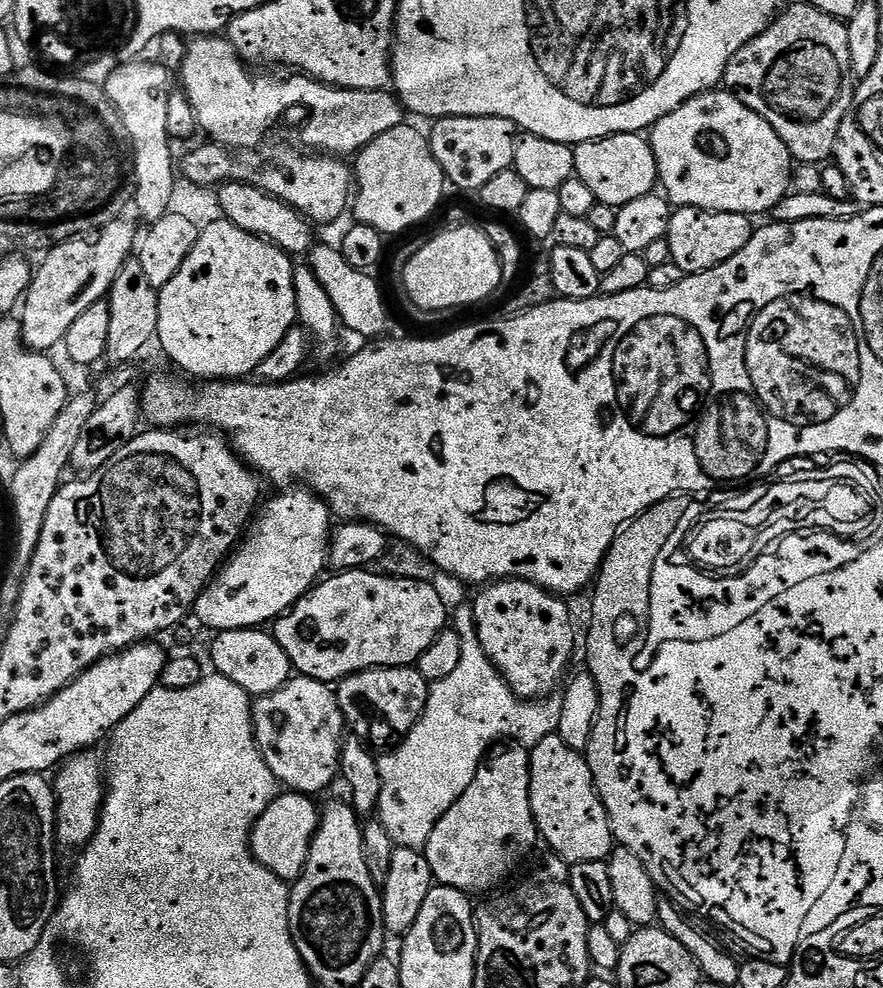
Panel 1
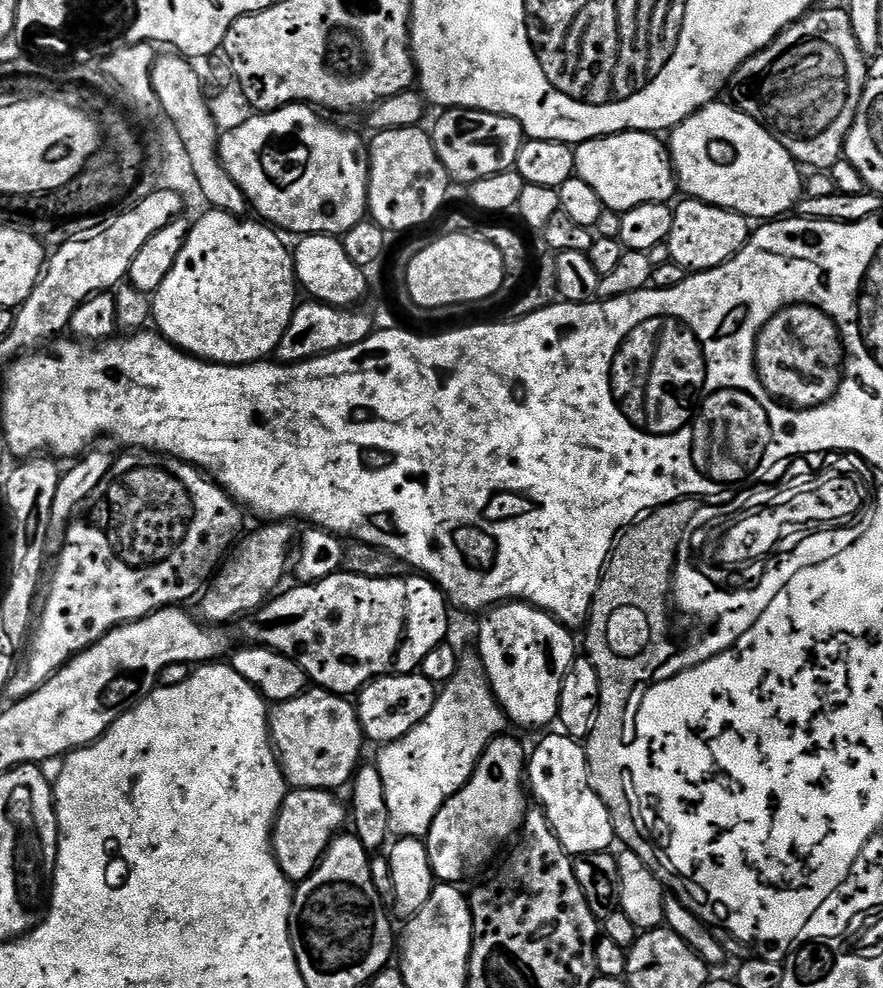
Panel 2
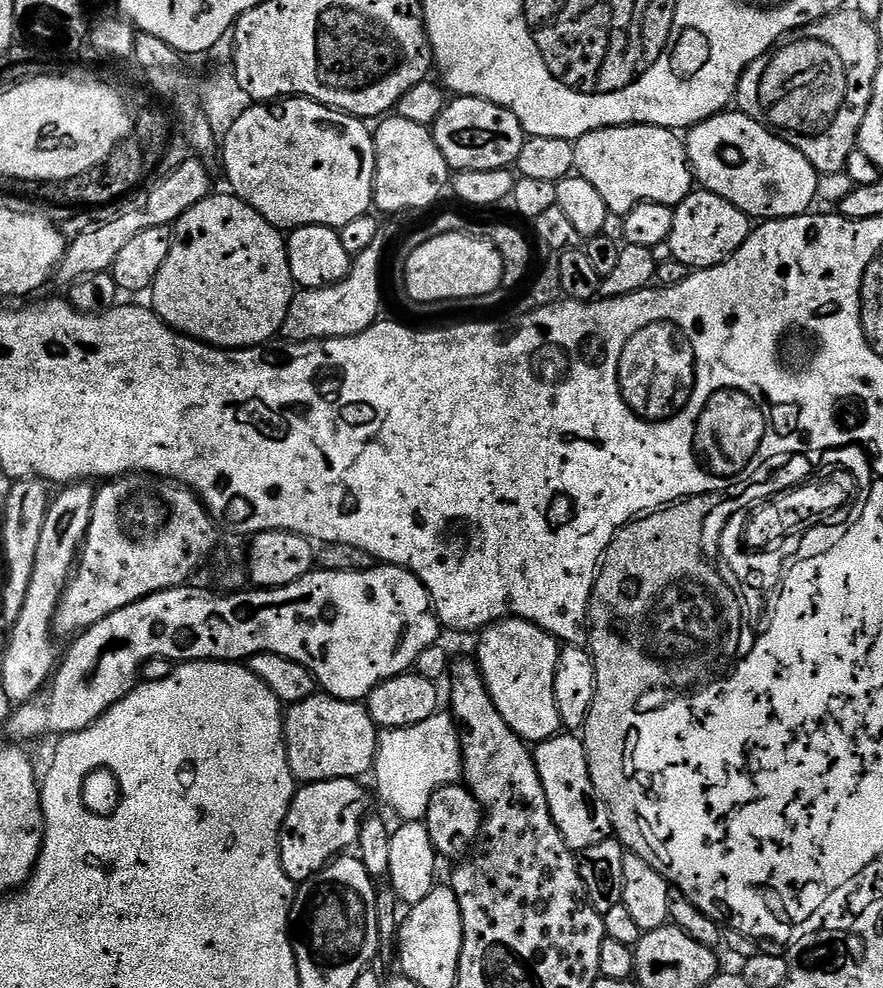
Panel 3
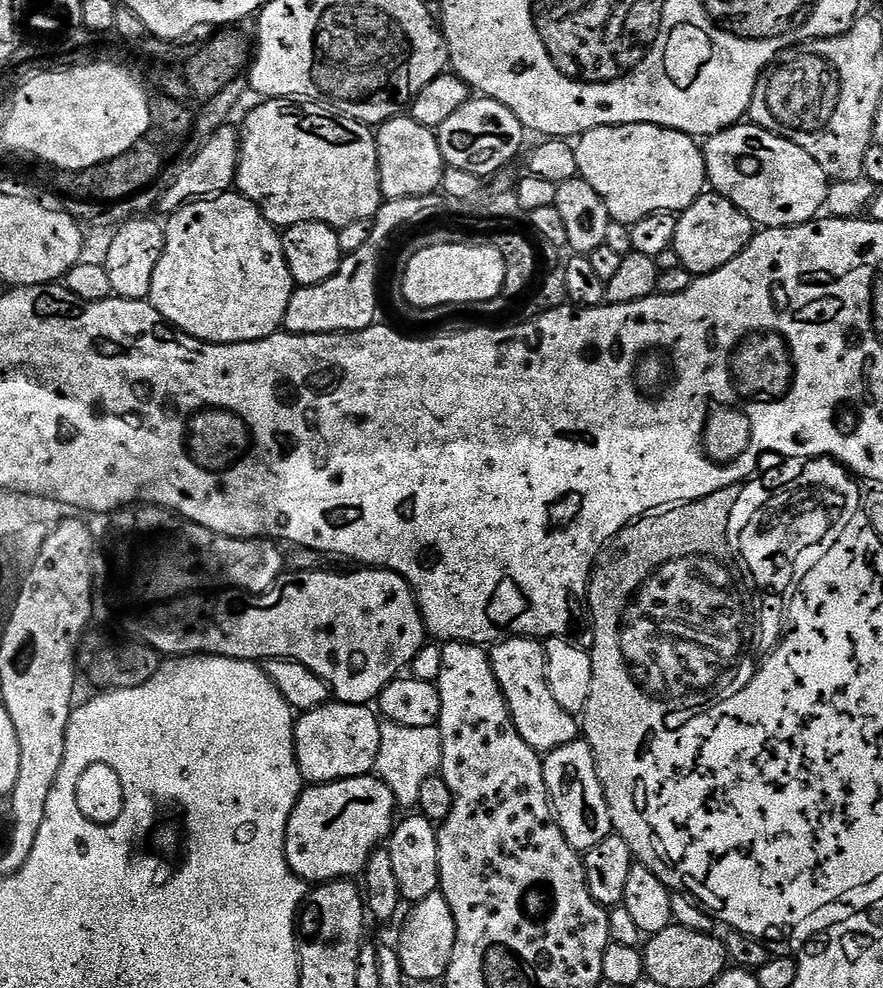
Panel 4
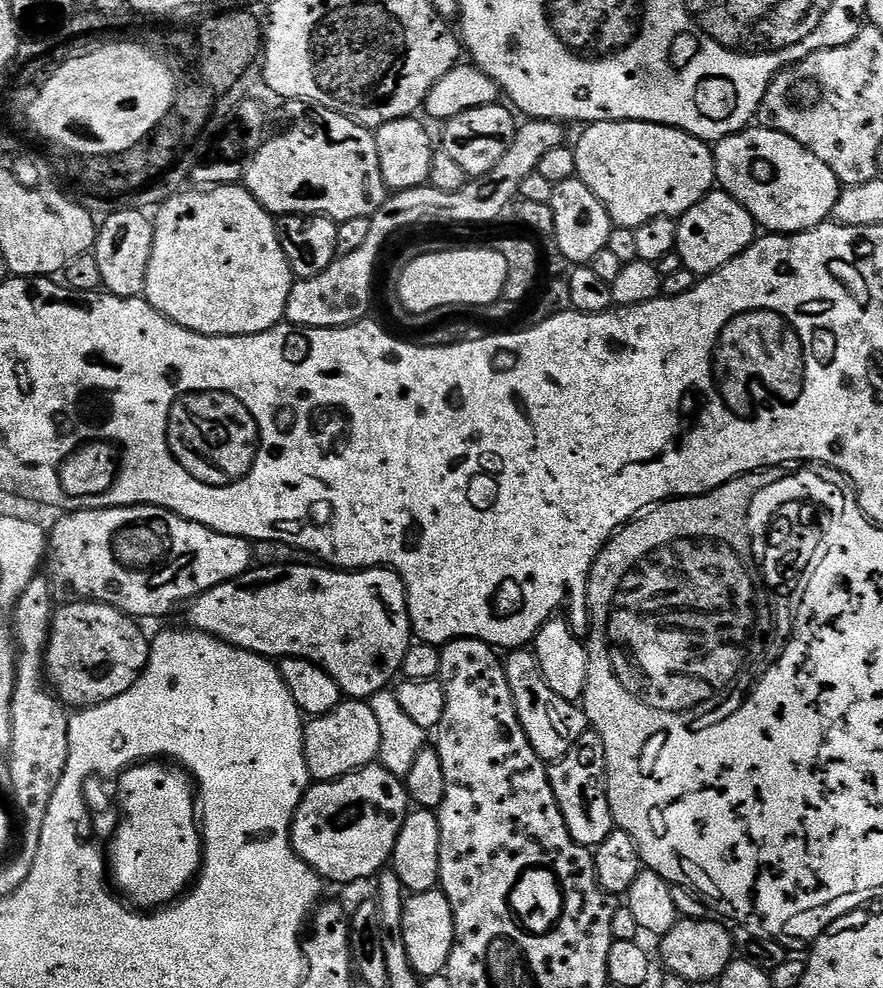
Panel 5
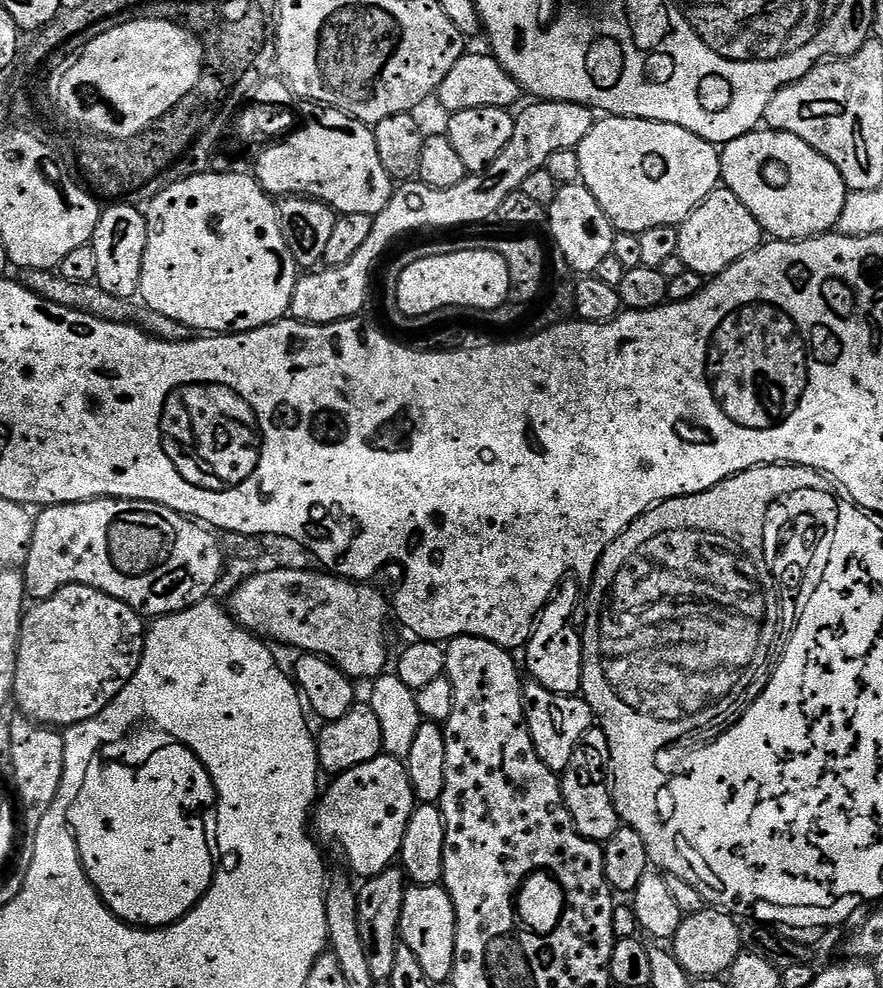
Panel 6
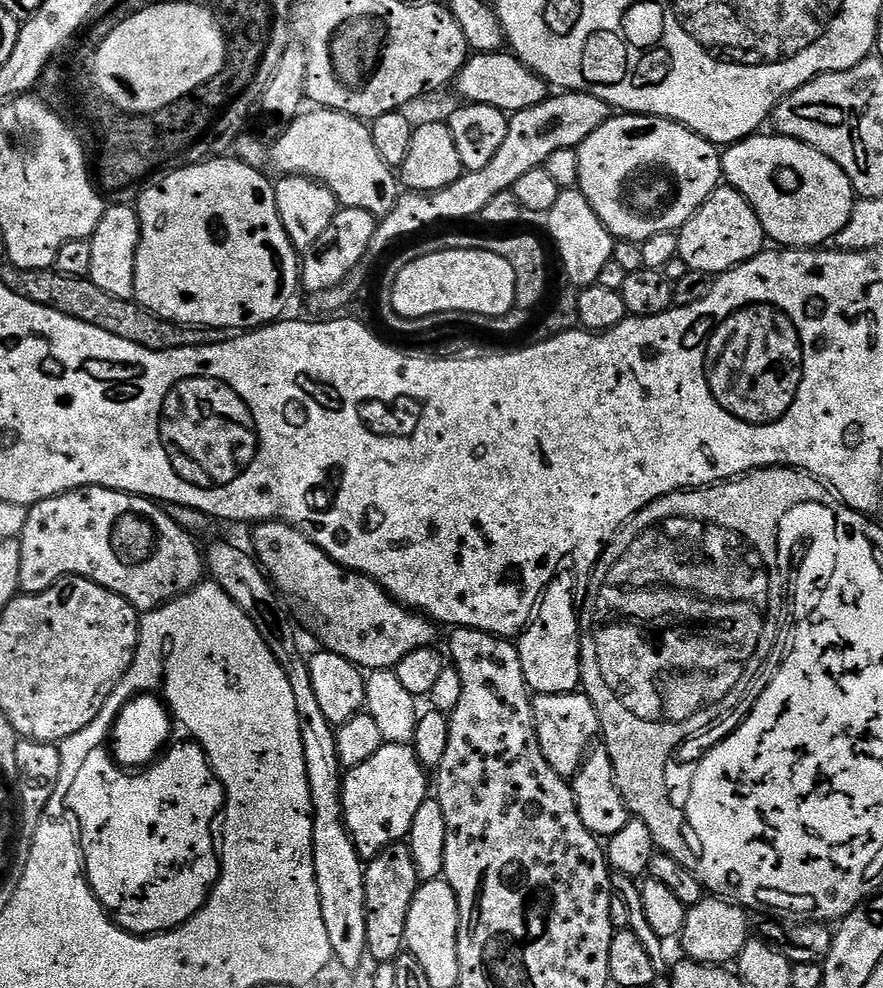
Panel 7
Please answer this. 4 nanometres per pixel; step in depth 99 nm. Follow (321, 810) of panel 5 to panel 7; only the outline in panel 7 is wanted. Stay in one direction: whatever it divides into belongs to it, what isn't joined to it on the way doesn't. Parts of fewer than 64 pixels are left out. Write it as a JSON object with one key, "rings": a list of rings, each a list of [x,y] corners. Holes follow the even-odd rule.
{"rings":[[[384,744],[374,758],[347,769],[342,776],[344,824],[361,860],[372,860],[383,848],[401,843],[414,826],[418,806],[429,796],[429,773],[411,744]]]}

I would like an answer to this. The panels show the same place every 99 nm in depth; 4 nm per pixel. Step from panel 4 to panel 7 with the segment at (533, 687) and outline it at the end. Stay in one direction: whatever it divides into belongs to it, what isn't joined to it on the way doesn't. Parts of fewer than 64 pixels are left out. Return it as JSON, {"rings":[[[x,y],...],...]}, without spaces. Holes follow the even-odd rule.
{"rings":[[[583,691],[563,692],[553,696],[537,695],[532,702],[532,713],[536,723],[536,733],[542,754],[546,762],[558,775],[571,778],[584,763],[597,739],[600,730],[600,719],[590,702],[590,698]]]}

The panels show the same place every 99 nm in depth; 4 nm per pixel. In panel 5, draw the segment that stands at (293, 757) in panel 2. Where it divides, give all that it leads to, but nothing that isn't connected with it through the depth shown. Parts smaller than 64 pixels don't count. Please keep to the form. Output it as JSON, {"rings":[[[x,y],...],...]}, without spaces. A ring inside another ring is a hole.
{"rings":[[[345,699],[330,714],[311,717],[304,725],[304,749],[308,775],[313,781],[337,780],[359,768],[377,763],[382,746],[382,729],[374,718],[371,703]]]}

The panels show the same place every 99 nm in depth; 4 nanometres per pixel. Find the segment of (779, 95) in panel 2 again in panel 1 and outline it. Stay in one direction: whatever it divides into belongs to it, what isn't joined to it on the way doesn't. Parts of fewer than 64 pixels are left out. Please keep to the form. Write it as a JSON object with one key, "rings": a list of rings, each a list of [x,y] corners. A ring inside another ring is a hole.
{"rings":[[[810,2],[791,4],[773,19],[765,32],[746,42],[746,46],[730,58],[722,84],[772,127],[774,134],[782,138],[793,161],[820,166],[827,156],[829,159],[835,153],[842,118],[846,118],[852,105],[854,77],[850,66],[848,25],[818,10]]]}

